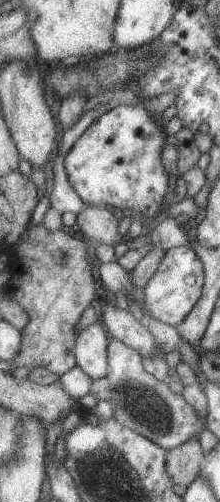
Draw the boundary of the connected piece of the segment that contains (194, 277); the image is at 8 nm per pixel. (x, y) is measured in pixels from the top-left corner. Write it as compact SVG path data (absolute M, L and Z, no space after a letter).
M170 247L164 251L164 257L160 259L156 271L148 277L148 281L142 287L142 301L140 307L144 315L152 321L160 321L168 327L178 327L188 311L196 305L196 299L200 299L200 287L202 287L202 263L194 255L190 247Z

